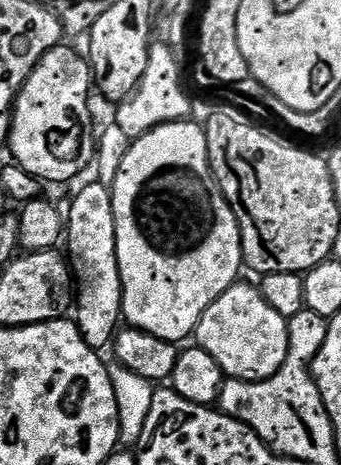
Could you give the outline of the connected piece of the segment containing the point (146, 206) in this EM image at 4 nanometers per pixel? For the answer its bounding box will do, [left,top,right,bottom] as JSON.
[111,122,243,345]

